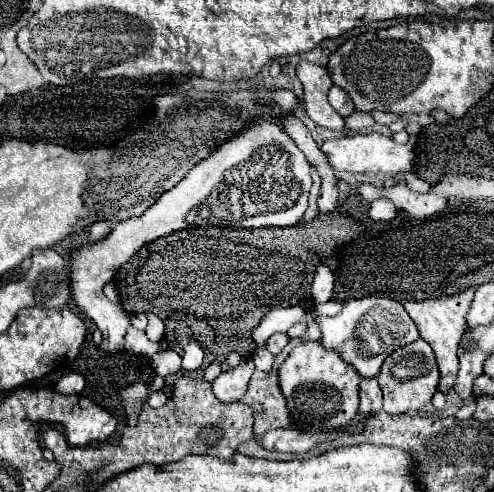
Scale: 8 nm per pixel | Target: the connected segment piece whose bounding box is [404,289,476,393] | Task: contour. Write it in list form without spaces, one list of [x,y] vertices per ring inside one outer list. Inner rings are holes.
[[[466,289],[458,295],[446,295],[446,297],[434,297],[434,299],[426,299],[426,301],[406,301],[404,309],[408,311],[408,315],[414,319],[418,333],[424,341],[428,341],[434,349],[436,355],[436,363],[440,369],[440,383],[438,383],[438,391],[448,393],[450,387],[456,381],[456,371],[458,371],[458,343],[464,335],[466,329],[466,313],[470,309],[472,297],[474,297],[476,289]]]

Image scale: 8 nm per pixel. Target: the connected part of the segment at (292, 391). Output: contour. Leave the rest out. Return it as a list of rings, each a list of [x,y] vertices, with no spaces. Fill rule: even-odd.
[[[306,341],[292,349],[278,369],[278,385],[286,399],[290,419],[300,429],[322,431],[346,427],[358,413],[360,375],[336,351],[324,349],[320,341]]]

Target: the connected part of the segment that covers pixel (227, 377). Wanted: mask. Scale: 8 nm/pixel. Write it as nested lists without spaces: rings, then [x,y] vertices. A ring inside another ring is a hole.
[[[250,357],[242,359],[238,367],[234,369],[228,369],[224,373],[220,373],[214,383],[212,383],[212,391],[214,395],[224,401],[224,403],[234,403],[234,401],[240,401],[246,393],[246,387],[248,387],[248,381],[250,381],[250,375],[254,371],[254,361]]]

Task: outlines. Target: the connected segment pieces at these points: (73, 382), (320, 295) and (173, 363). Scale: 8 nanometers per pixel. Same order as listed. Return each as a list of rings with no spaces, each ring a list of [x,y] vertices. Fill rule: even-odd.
[[[72,373],[70,377],[64,375],[56,383],[56,391],[60,391],[62,395],[78,395],[82,391],[82,377],[78,377],[76,373]]]
[[[320,263],[316,267],[316,277],[314,277],[314,285],[312,285],[312,297],[316,303],[326,303],[332,299],[332,291],[334,291],[334,275],[332,271]]]
[[[168,349],[166,353],[156,353],[152,357],[154,371],[158,375],[162,375],[162,377],[172,375],[172,373],[178,373],[180,371],[180,361],[182,361],[182,357],[176,351],[172,351],[172,349]]]

